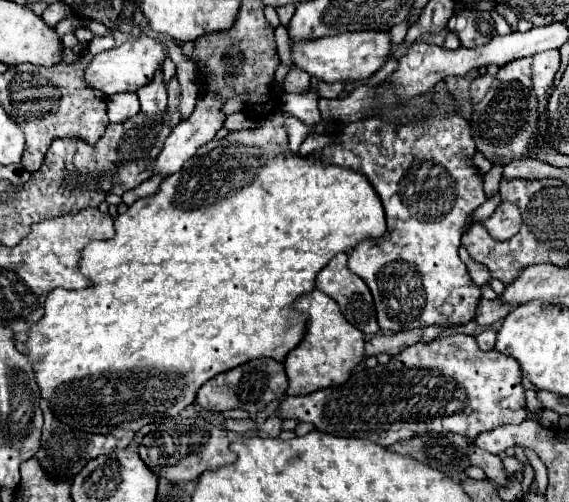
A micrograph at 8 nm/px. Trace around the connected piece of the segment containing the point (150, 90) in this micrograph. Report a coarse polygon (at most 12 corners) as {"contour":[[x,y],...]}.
{"contour":[[162,72],[136,94],[144,116],[166,112]]}

